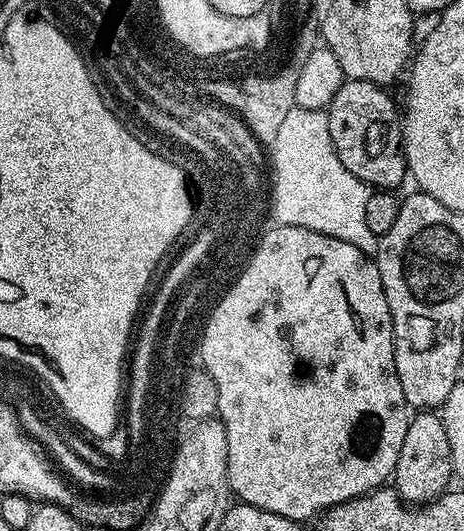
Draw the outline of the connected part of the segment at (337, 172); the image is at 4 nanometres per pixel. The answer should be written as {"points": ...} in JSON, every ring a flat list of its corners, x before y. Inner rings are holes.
{"points":[[298,109,287,111,286,119,299,121,295,129,289,127,291,137,299,141,299,163,291,171,279,171,277,189,285,193,279,199,303,199,309,197,309,213,289,213,287,222,297,222,311,231,319,231,323,235,331,235,335,239,343,239,343,243,351,243,351,247,359,247,359,251,370,255,376,254,378,238,367,228,367,199,370,186,364,185,339,159,335,147,331,143,329,115,324,109]]}

